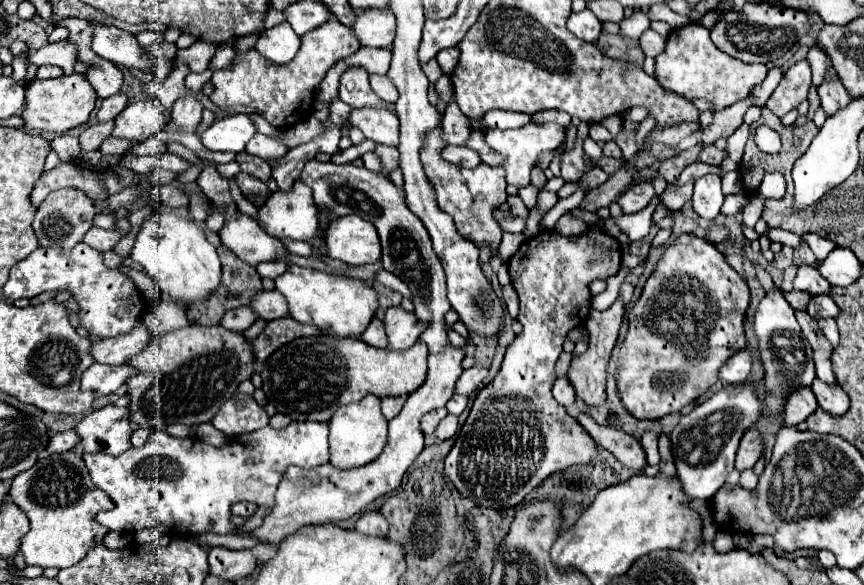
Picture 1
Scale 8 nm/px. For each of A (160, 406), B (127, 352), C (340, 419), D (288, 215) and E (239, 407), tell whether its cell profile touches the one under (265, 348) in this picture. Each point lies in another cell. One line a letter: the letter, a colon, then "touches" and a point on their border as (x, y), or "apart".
A: touches (252, 352)
B: apart
C: apart
D: apart
E: apart

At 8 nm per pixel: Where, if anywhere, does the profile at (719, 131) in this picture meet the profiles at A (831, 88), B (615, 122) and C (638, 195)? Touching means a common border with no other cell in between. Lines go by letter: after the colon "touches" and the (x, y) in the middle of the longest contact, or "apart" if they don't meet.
A: apart
B: apart
C: apart

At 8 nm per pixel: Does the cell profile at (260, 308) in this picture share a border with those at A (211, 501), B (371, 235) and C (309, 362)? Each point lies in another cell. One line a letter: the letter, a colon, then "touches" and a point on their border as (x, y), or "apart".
A: apart
B: apart
C: apart

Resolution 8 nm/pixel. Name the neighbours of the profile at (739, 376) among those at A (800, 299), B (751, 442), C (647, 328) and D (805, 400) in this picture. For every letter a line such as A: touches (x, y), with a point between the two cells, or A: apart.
A: apart
B: apart
C: touches (727, 359)
D: apart

